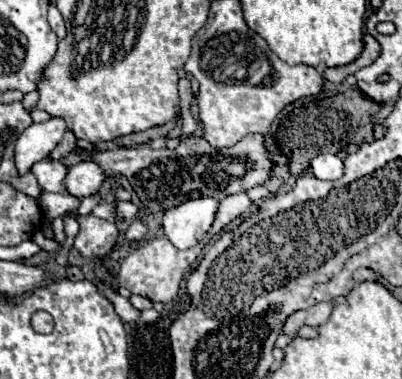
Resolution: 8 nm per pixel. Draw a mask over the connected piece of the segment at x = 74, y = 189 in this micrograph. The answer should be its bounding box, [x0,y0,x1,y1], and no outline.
[64,161,106,199]

